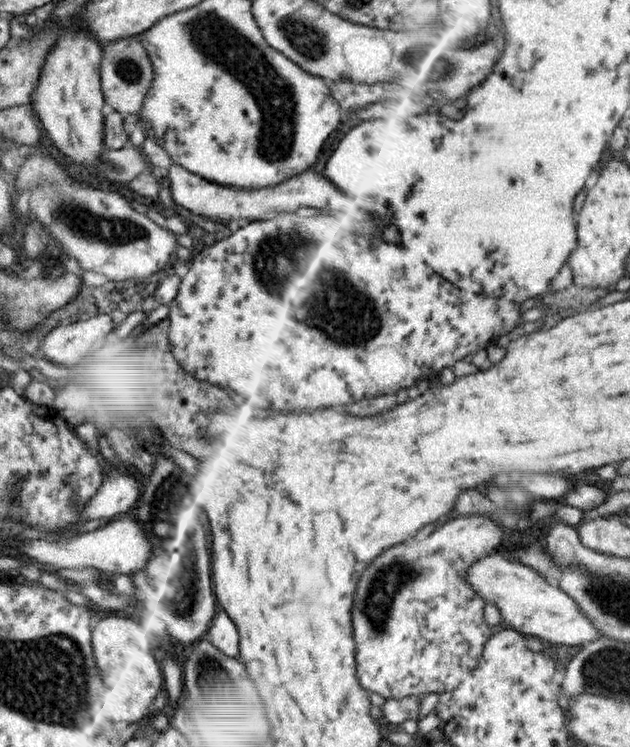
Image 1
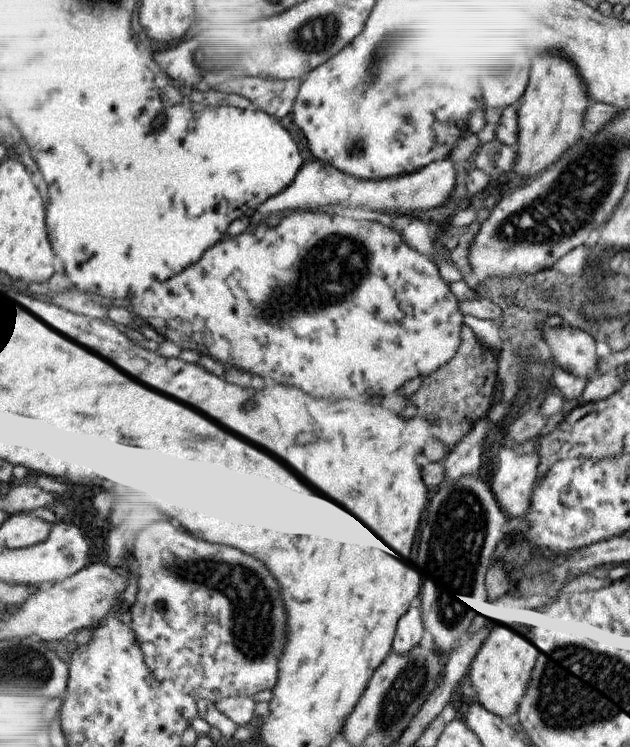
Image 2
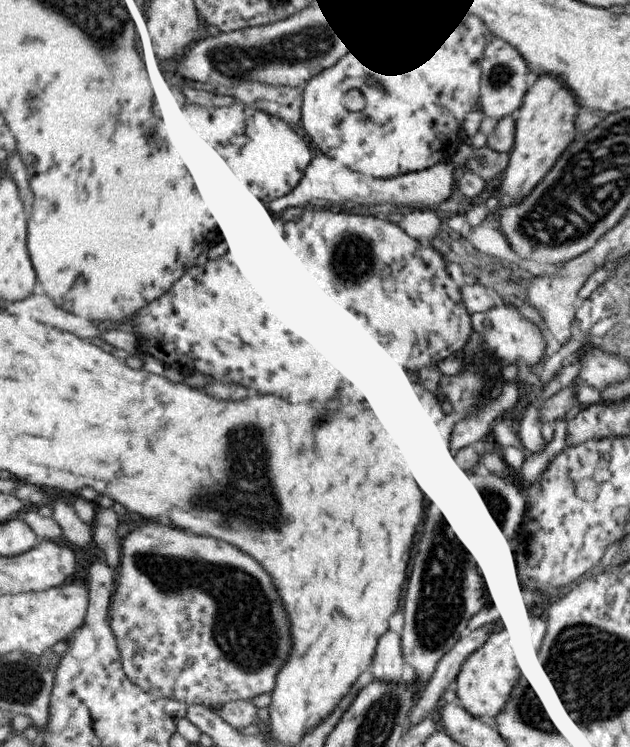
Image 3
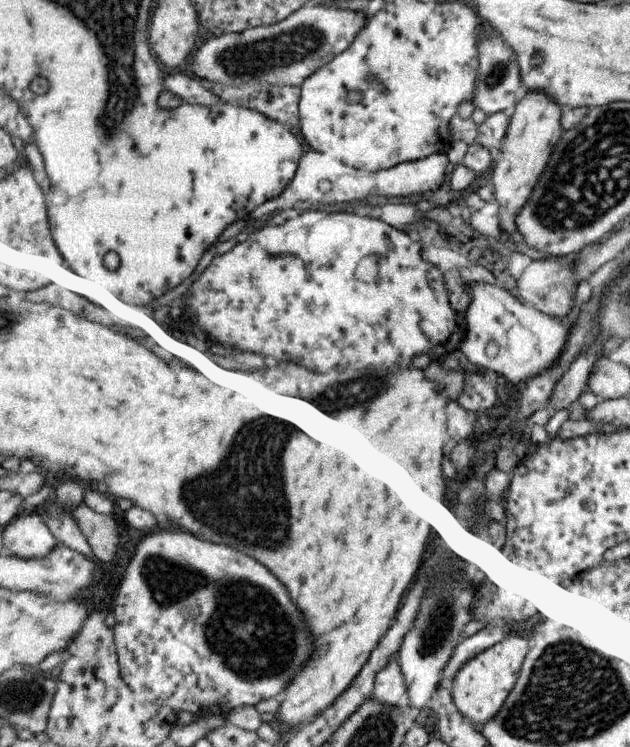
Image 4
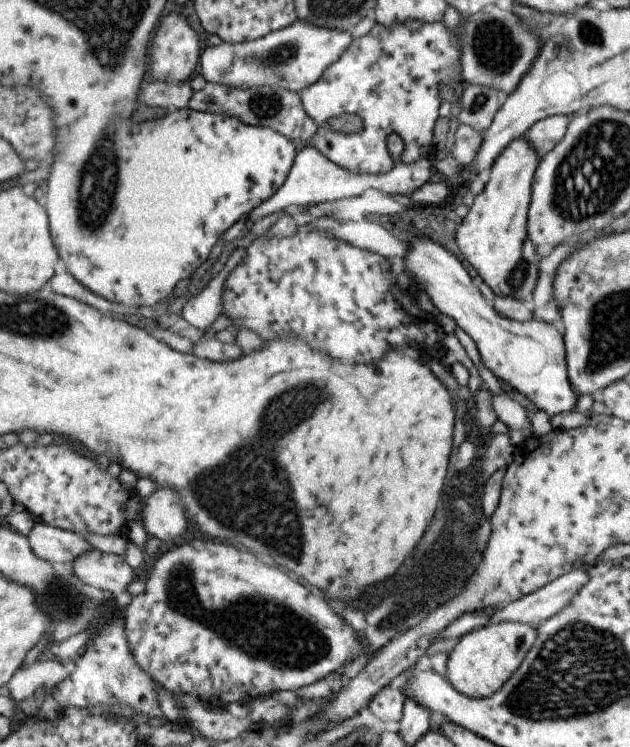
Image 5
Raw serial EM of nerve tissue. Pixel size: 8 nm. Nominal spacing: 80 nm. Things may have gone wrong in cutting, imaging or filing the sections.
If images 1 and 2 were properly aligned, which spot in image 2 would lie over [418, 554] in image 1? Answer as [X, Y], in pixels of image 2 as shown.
[209, 559]

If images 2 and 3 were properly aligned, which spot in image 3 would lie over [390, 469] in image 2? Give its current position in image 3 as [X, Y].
[379, 477]

